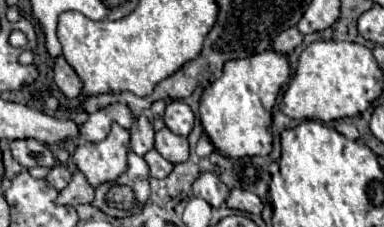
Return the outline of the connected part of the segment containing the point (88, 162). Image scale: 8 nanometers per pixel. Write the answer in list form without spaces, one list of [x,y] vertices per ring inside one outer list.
[[[113,124],[109,136],[101,142],[81,142],[73,152],[75,166],[85,174],[91,186],[113,182],[127,170],[129,132]]]

